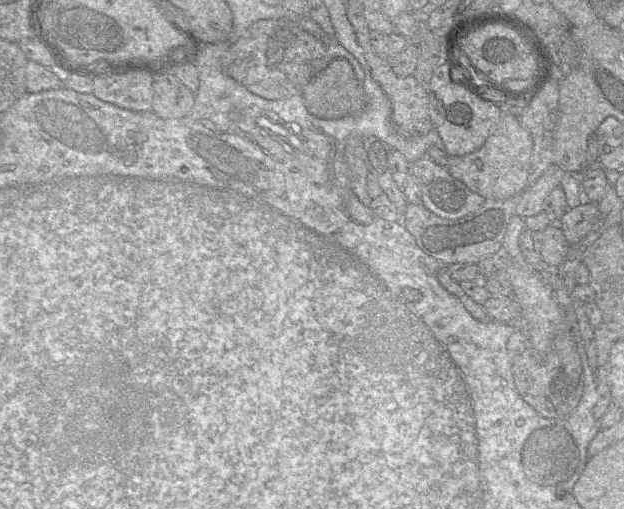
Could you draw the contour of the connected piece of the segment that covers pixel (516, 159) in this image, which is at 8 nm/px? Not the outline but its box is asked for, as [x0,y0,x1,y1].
[447,113,533,199]

